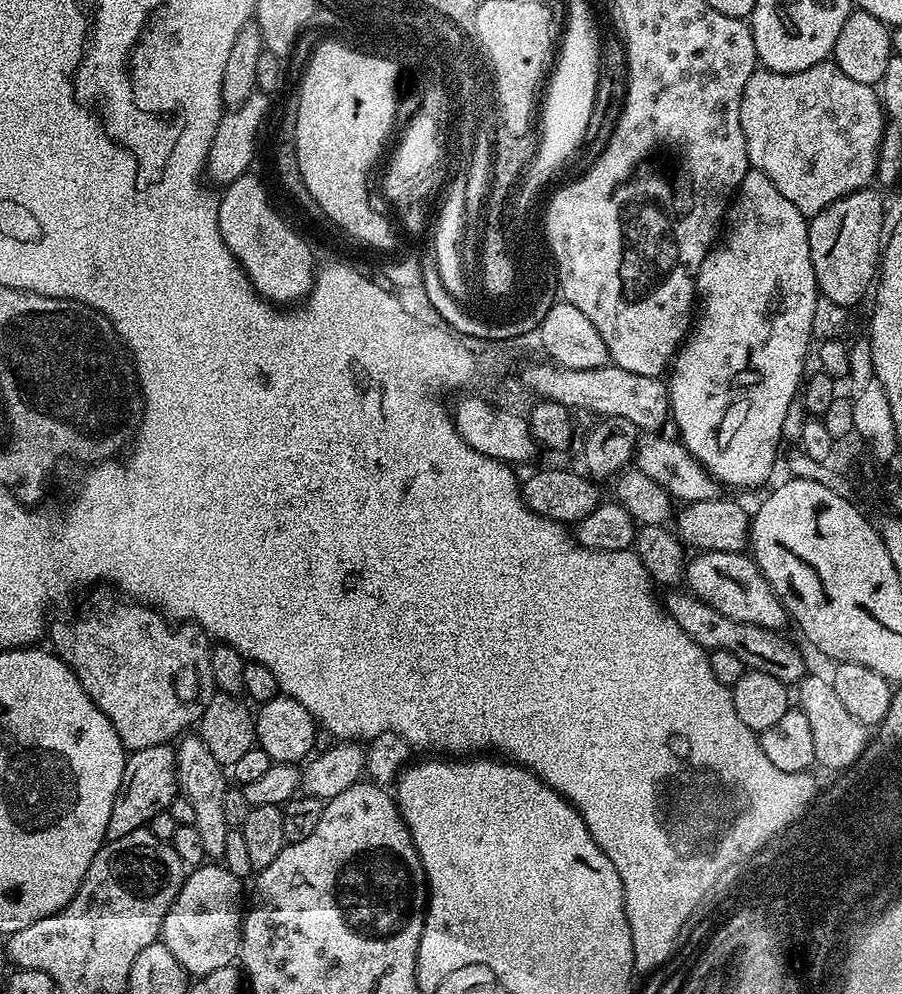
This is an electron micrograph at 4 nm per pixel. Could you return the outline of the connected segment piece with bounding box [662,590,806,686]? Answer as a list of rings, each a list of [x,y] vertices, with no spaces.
[[[668,590],[662,596],[664,609],[668,611],[668,616],[694,638],[705,650],[730,650],[732,654],[738,654],[742,658],[745,669],[762,674],[770,674],[778,678],[786,686],[799,685],[806,675],[804,669],[804,656],[787,640],[780,636],[779,631],[762,626],[754,626],[746,622],[738,622],[729,616],[723,616],[718,609],[707,604],[704,600],[699,600],[692,595],[691,591],[676,592],[680,590]]]

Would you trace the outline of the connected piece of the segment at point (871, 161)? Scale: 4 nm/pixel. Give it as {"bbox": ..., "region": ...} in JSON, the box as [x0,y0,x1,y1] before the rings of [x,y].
{"bbox":[740,59,886,218],"region":[[[831,59],[823,60],[820,64],[810,66],[801,72],[757,70],[754,74],[750,74],[750,82],[746,82],[746,90],[742,94],[740,117],[742,118],[742,134],[746,138],[746,154],[748,155],[749,165],[755,171],[766,174],[766,178],[770,178],[770,182],[774,182],[774,186],[778,186],[778,191],[789,202],[794,202],[794,206],[798,206],[798,210],[805,218],[817,216],[822,210],[826,210],[826,206],[838,202],[844,196],[849,196],[851,192],[856,192],[859,188],[869,187],[876,180],[880,143],[884,137],[886,127],[886,115],[884,106],[881,104],[881,93],[871,84],[854,82],[854,78],[842,74],[842,70],[838,70],[838,66],[833,64]]]}

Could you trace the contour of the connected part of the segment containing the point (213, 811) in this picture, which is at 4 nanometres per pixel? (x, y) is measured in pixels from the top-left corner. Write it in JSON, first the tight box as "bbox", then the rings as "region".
{"bbox":[176,734,230,857],"region":[[[185,734],[179,737],[176,750],[176,783],[179,795],[194,809],[194,824],[202,837],[206,857],[223,857],[226,850],[226,834],[230,831],[225,817],[225,799],[230,787],[225,765],[210,754],[206,742],[198,734]]]}

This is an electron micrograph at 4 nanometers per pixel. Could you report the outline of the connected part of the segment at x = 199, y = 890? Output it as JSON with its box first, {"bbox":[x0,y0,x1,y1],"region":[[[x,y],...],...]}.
{"bbox":[160,862,242,978],"region":[[[205,862],[199,868],[193,868],[184,877],[178,898],[170,906],[160,931],[162,942],[178,958],[189,977],[195,978],[210,974],[210,970],[222,970],[237,959],[240,951],[240,933],[242,931],[242,908],[240,912],[241,877],[235,876],[229,868],[220,862]]]}

